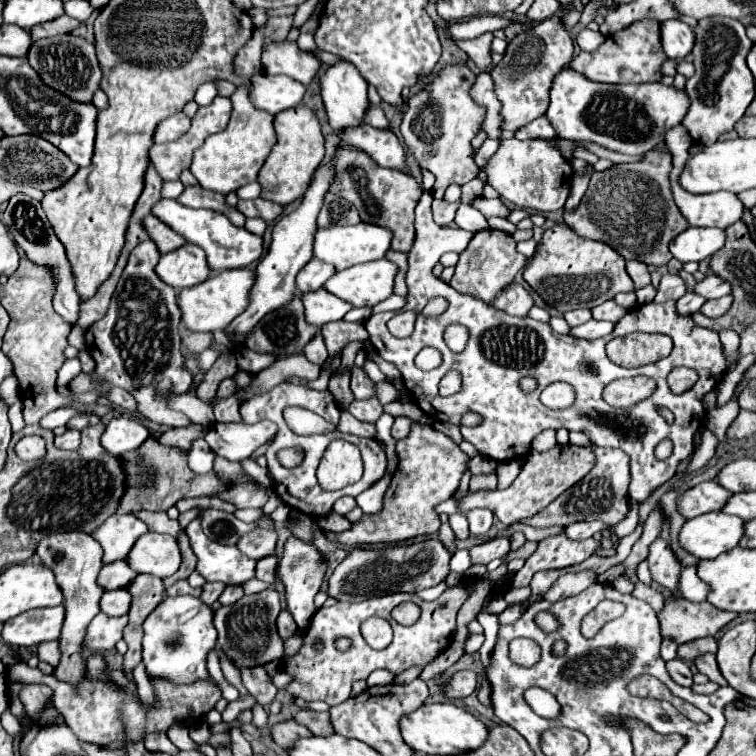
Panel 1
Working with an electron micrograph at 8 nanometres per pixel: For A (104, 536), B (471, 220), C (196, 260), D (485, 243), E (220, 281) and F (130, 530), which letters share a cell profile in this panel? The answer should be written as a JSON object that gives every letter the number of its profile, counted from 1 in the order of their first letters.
{"A":1,"B":2,"C":3,"D":4,"E":5,"F":1}

